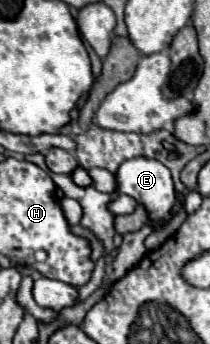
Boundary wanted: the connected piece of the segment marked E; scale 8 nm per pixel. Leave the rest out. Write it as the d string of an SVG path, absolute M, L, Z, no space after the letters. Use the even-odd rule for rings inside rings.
M140 156L140 158L130 158L130 160L122 162L116 172L116 182L118 182L120 194L128 194L140 206L144 206L144 210L148 212L150 226L160 226L172 218L172 210L176 204L176 190L174 190L170 170L164 164L160 164L158 160L150 160L150 158Z

